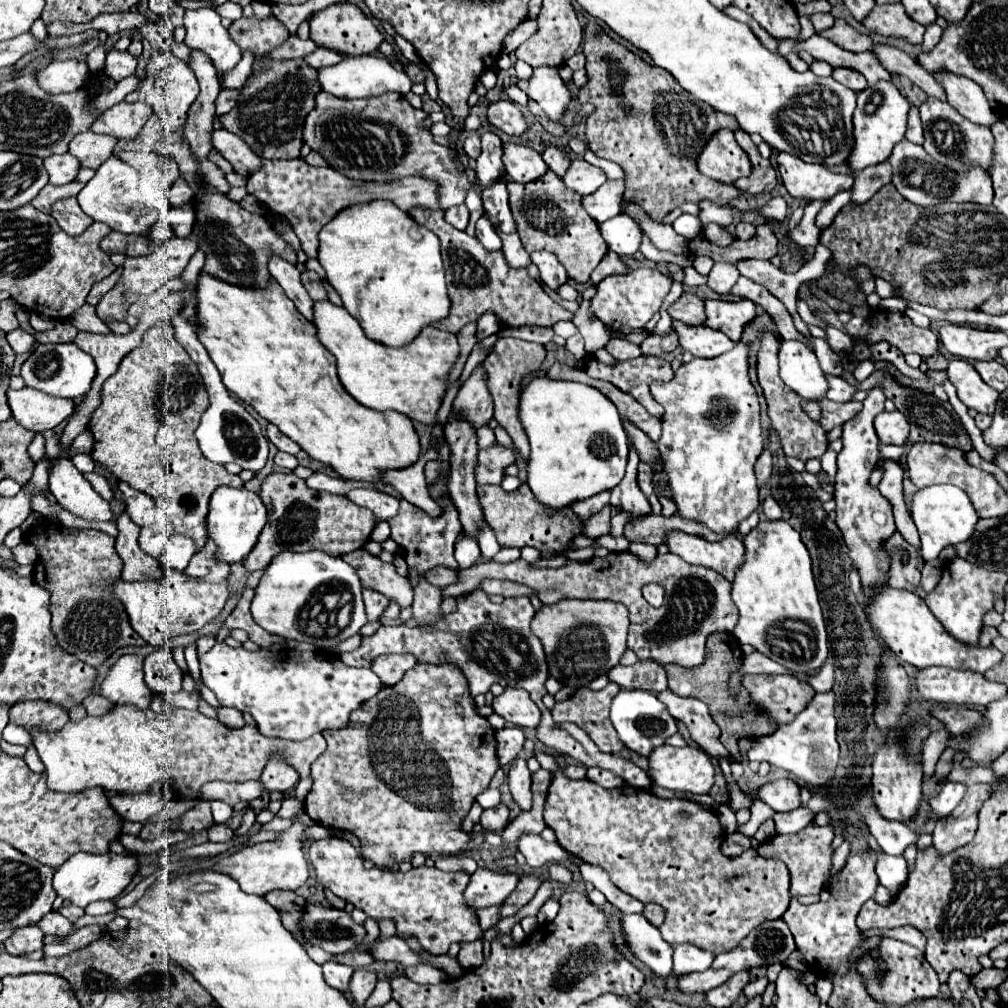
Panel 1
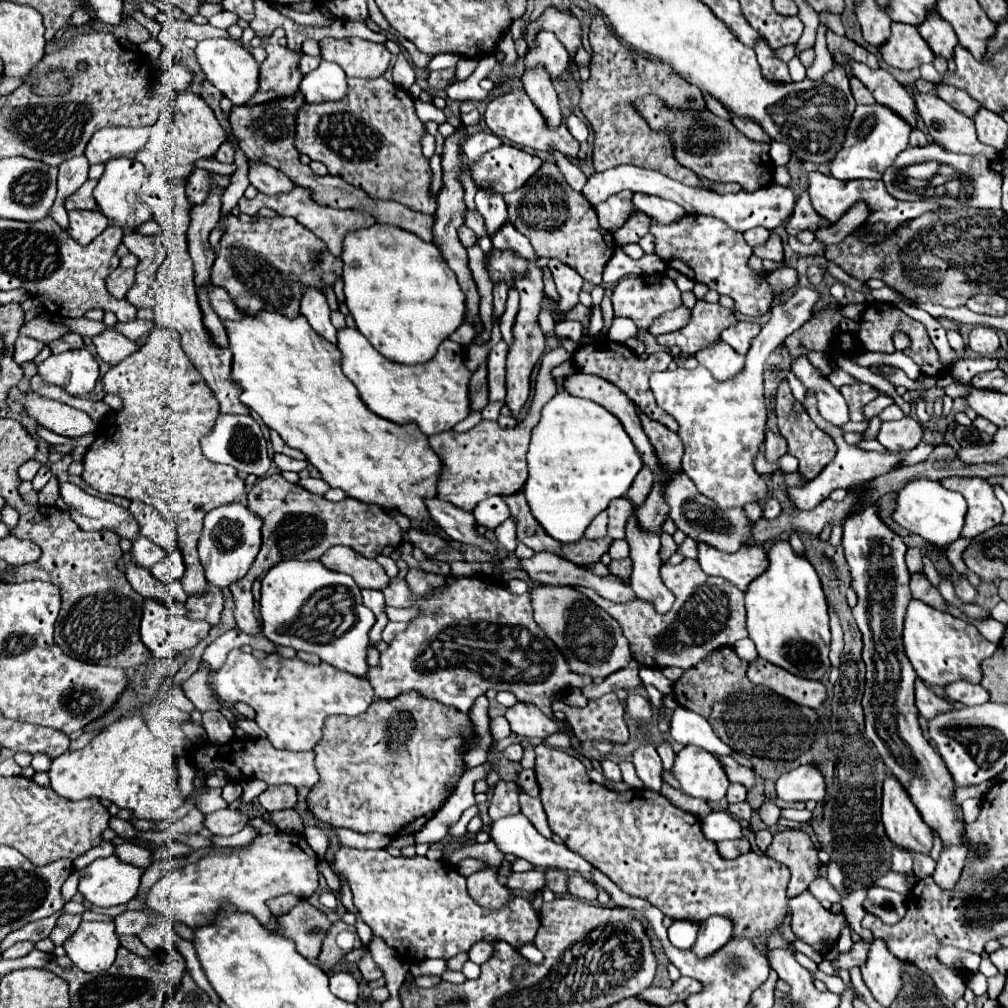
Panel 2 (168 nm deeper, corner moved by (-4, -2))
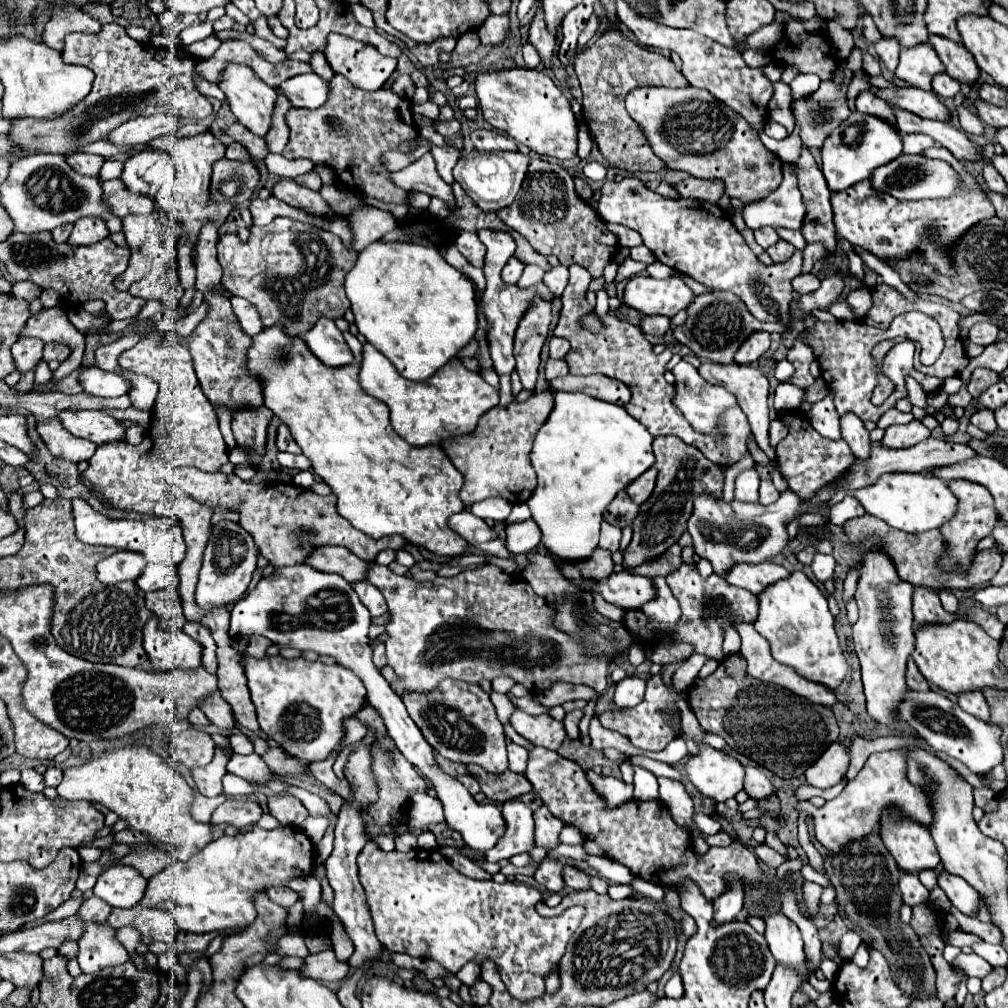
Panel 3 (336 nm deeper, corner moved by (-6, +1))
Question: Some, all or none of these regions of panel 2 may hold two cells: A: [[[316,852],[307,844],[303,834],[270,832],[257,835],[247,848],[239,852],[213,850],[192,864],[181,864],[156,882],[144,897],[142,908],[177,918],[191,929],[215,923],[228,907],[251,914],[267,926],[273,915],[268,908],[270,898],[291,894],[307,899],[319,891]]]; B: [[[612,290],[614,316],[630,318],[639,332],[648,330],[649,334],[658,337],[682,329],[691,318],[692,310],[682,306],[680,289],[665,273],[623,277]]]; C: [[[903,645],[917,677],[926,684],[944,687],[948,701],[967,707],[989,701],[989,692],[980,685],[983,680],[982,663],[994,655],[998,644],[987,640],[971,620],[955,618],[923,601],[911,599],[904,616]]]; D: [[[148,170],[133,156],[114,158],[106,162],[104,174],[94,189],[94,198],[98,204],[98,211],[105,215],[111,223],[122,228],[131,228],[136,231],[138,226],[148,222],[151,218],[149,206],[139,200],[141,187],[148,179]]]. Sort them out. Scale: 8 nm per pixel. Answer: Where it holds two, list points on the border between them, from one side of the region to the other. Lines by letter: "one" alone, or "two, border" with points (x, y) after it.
A: one
B: two, border (681, 306), (659, 315), (650, 324), (648, 329)
C: two, border (979, 684), (958, 680), (943, 686)
D: one

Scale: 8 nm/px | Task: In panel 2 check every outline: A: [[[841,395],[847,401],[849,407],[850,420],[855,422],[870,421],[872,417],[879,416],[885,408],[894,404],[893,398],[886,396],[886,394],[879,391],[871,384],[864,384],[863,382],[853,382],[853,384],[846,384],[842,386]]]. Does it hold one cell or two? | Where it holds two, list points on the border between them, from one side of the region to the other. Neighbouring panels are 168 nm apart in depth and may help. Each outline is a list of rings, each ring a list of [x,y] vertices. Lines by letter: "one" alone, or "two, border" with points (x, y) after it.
A: two, border (881, 392), (863, 408), (863, 411), (870, 418)

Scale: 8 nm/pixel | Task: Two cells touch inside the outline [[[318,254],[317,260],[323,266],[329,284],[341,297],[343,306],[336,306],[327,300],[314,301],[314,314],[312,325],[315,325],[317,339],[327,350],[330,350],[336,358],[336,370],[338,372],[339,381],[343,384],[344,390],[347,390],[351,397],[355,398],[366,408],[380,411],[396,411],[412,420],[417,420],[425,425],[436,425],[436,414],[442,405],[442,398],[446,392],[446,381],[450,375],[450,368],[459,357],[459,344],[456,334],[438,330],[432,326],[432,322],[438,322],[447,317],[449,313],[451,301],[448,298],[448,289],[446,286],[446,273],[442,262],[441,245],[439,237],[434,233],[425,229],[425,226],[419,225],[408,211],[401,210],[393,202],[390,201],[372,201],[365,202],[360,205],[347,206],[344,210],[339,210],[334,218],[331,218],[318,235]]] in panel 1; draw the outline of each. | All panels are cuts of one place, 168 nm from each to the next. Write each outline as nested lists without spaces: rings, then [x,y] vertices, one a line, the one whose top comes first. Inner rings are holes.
[[[372,201],[365,202],[360,205],[347,206],[344,210],[339,210],[338,214],[335,214],[334,218],[331,218],[318,235],[318,254],[317,260],[323,266],[325,274],[327,274],[327,280],[329,284],[333,286],[334,290],[341,297],[343,306],[347,309],[348,314],[351,314],[352,318],[355,318],[361,328],[363,328],[364,334],[371,341],[381,342],[386,346],[400,347],[411,342],[413,338],[416,338],[419,331],[424,329],[424,326],[432,325],[432,322],[438,322],[447,317],[449,313],[451,301],[448,298],[448,289],[446,286],[446,273],[444,264],[442,262],[441,245],[439,237],[436,237],[434,233],[425,229],[425,226],[419,225],[413,217],[409,215],[408,211],[401,210],[393,202],[390,201]]]
[[[327,299],[314,301],[313,310],[312,325],[315,325],[317,339],[335,355],[339,381],[356,402],[372,410],[400,412],[425,425],[437,424],[436,414],[438,414],[437,411],[442,405],[442,398],[446,392],[447,377],[450,375],[450,368],[460,355],[456,334],[428,325],[424,326],[424,329],[419,331],[416,338],[413,338],[408,344],[400,347],[386,346],[367,338],[359,322],[348,314],[344,306],[336,306]]]

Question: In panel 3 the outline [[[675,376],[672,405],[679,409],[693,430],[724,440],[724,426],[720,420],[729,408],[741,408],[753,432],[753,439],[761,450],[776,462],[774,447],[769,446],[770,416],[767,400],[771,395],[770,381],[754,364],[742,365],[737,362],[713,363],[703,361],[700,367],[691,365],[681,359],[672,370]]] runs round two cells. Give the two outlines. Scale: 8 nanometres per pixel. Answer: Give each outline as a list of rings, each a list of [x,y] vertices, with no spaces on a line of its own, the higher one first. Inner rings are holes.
[[[683,359],[673,367],[672,373],[675,376],[672,399],[674,408],[679,409],[685,420],[691,424],[693,430],[698,431],[698,433],[705,433],[706,436],[716,438],[718,442],[722,442],[725,434],[724,426],[720,424],[720,420],[723,419],[729,408],[738,408],[737,398],[721,385],[714,385],[714,383],[705,381],[704,377],[699,374],[698,368]]]
[[[703,361],[700,367],[697,368],[705,381],[714,383],[714,385],[721,385],[721,387],[730,391],[730,394],[733,394],[737,398],[738,408],[743,410],[743,413],[747,416],[749,426],[751,426],[753,439],[757,442],[759,448],[775,463],[775,449],[769,446],[770,416],[767,400],[771,395],[770,381],[767,380],[764,373],[757,366],[754,366],[754,364],[742,365],[737,362],[724,364]]]

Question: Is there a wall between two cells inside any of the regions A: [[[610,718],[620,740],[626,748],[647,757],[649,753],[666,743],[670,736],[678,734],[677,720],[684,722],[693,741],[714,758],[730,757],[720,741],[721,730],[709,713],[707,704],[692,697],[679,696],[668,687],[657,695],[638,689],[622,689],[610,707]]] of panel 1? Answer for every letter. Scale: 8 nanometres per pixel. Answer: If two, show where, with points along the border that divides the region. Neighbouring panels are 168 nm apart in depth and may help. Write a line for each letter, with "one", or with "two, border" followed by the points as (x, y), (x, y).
A: two, border (657, 695), (656, 697), (666, 706), (670, 715), (676, 720)

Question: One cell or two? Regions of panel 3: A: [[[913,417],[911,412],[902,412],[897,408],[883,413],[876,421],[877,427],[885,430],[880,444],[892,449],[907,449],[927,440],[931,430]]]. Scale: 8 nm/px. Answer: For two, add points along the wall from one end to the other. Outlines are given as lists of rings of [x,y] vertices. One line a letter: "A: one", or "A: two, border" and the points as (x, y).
A: two, border (914, 418), (908, 422), (889, 424), (884, 429)

